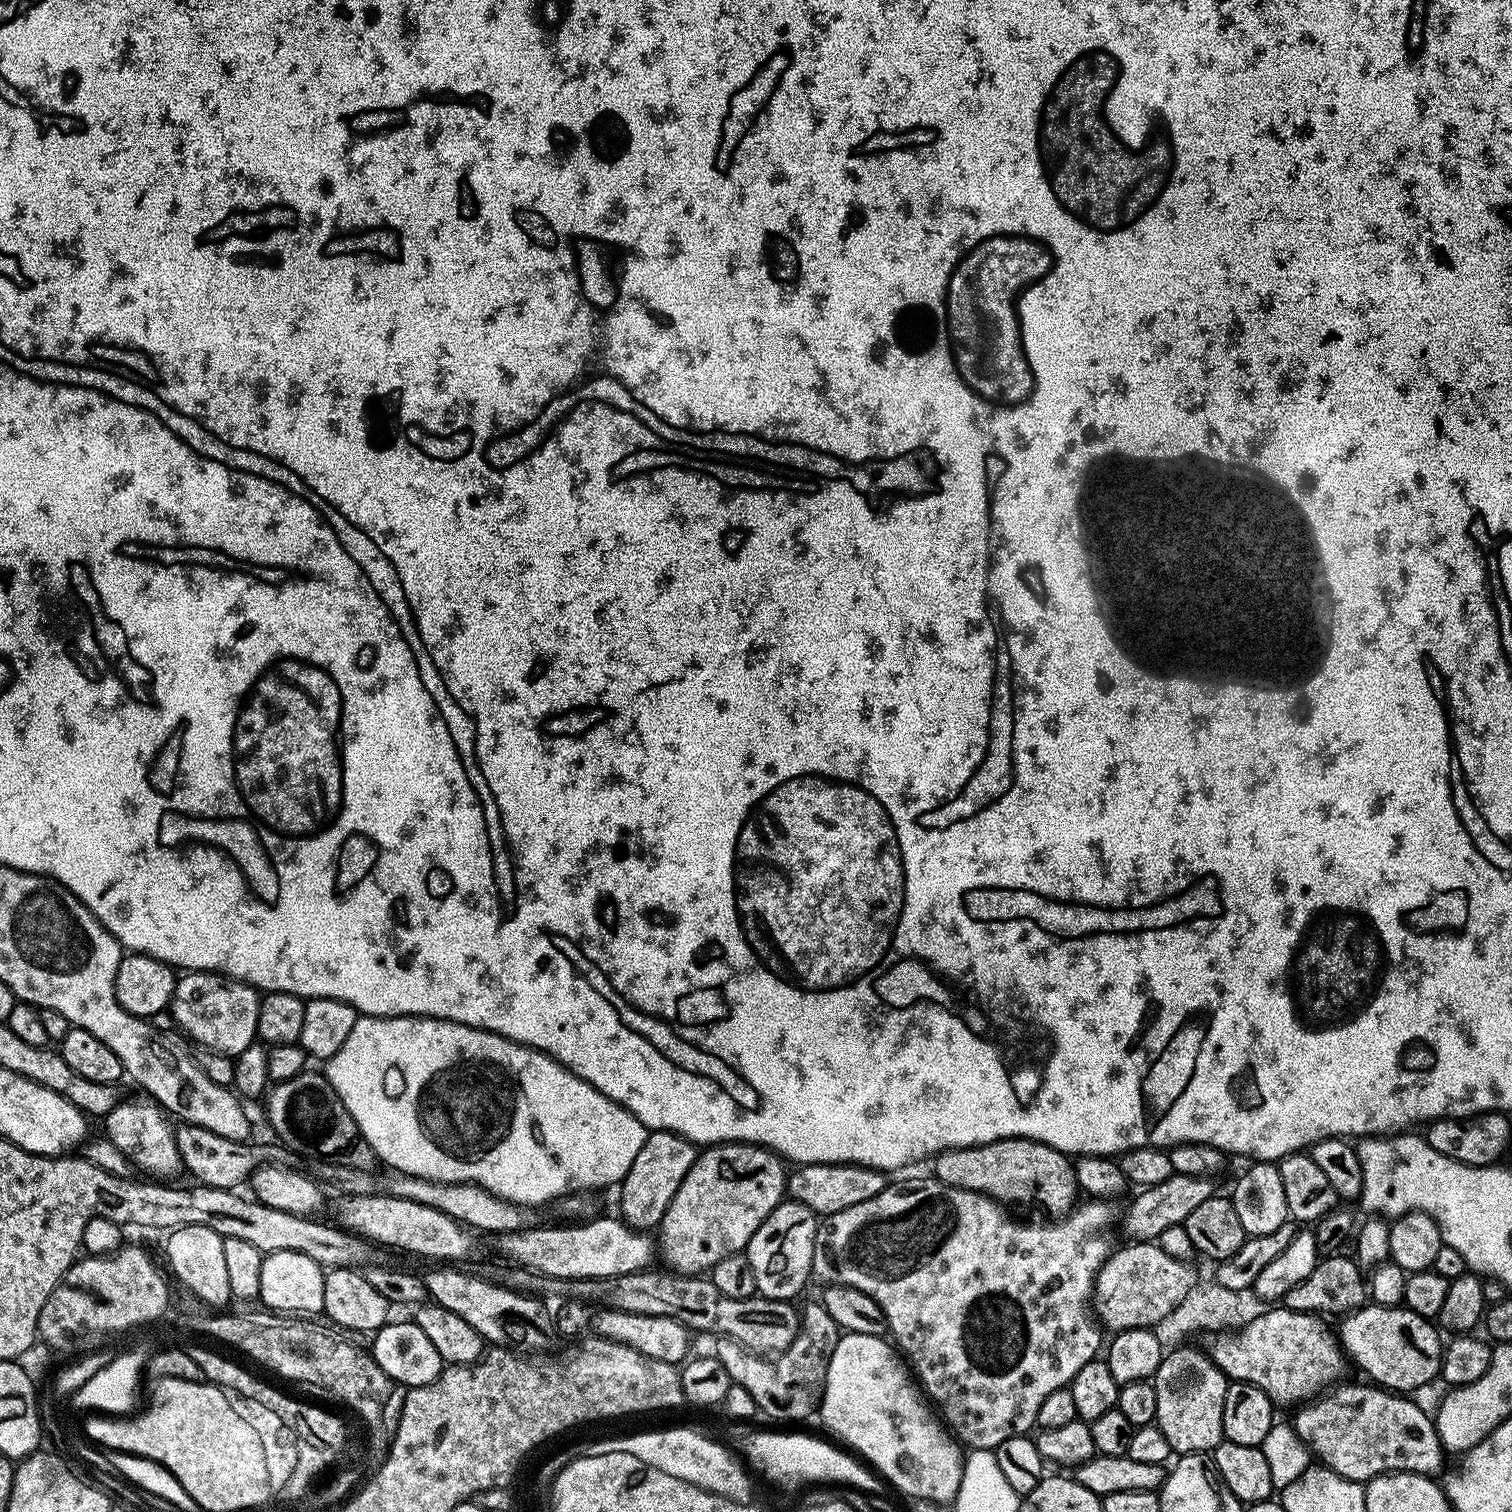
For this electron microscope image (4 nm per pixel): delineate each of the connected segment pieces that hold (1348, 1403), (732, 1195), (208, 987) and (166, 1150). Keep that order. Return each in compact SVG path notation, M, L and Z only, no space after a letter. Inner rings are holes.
M1364 1384L1337 1387L1332 1390L1337 1392L1321 1395L1315 1401L1316 1408L1303 1409L1305 1412L1300 1421L1295 1421L1294 1427L1308 1445L1311 1455L1323 1467L1357 1482L1373 1480L1385 1472L1419 1472L1421 1476L1436 1474L1444 1464L1446 1453L1436 1433L1433 1417L1408 1400L1412 1398L1407 1395Z
M725 1142L715 1146L708 1146L697 1155L695 1162L690 1166L690 1170L686 1174L686 1178L682 1178L682 1186L678 1186L678 1194L674 1194L674 1198L670 1202L670 1206L666 1210L666 1214L660 1219L658 1225L658 1233L660 1232L660 1244L658 1240L658 1252L664 1255L664 1260L669 1269L673 1273L683 1274L685 1276L695 1276L697 1274L707 1273L718 1262L722 1262L722 1258L727 1256L735 1256L743 1253L747 1249L750 1238L754 1234L754 1230L758 1230L758 1226L762 1226L762 1222L772 1211L778 1207L786 1196L786 1164L781 1157L775 1152L759 1145L746 1144L743 1142Z
M188 970L177 979L170 1013L176 1019L177 1026L190 1039L205 1044L205 1049L234 1058L257 1039L260 1002L257 989L242 980L234 980L231 976L221 976L215 972Z
M122 1102L114 1110L110 1110L103 1117L103 1135L108 1137L118 1150L127 1158L129 1165L140 1172L145 1172L145 1177L155 1178L160 1182L171 1181L171 1176L182 1172L178 1146L176 1145L176 1134L173 1125L168 1125L169 1117L163 1108L155 1102L148 1104L128 1104ZM168 1119L168 1120L167 1120Z

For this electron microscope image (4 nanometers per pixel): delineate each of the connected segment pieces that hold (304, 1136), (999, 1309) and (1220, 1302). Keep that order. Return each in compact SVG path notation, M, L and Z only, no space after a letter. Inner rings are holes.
M305 1070L289 1080L273 1083L266 1092L266 1124L276 1131L275 1139L279 1143L301 1158L317 1152L328 1160L324 1162L354 1168L361 1174L371 1173L371 1168L377 1167L375 1150L361 1138L354 1118L350 1118L342 1098L338 1098L323 1071Z
M935 1178L908 1180L905 1184L889 1183L874 1198L866 1198L866 1202L858 1202L858 1206L838 1210L819 1221L814 1238L812 1276L825 1280L825 1285L857 1288L874 1298L874 1302L882 1306L891 1339L897 1345L904 1344L902 1352L910 1361L911 1371L922 1385L927 1399L938 1409L939 1415L946 1421L956 1439L969 1449L995 1450L1002 1442L1006 1442L1006 1438L1031 1433L1038 1418L1038 1406L1042 1406L1044 1399L1049 1394L1054 1394L1054 1390L1071 1385L1078 1370L1082 1370L1086 1362L1097 1359L1099 1352L1096 1351L1099 1348L1101 1351L1101 1329L1090 1315L1089 1297L1092 1295L1092 1285L1096 1283L1096 1274L1110 1255L1110 1247L1108 1248L1103 1234L1100 1233L1108 1224L1108 1208L1104 1202L1088 1203L1092 1204L1081 1203L1065 1219L1069 1219L1065 1224L1019 1224L1018 1221L1003 1216L1000 1213L1001 1205L991 1196L983 1196L980 1192L952 1188Z
M1210 1280L1201 1281L1191 1287L1175 1310L1162 1318L1161 1322L1154 1324L1152 1329L1159 1344L1165 1350L1171 1350L1185 1341L1183 1339L1190 1330L1214 1330L1213 1332L1235 1330L1260 1317L1264 1311L1266 1311L1265 1301L1258 1299L1256 1292L1236 1292Z

